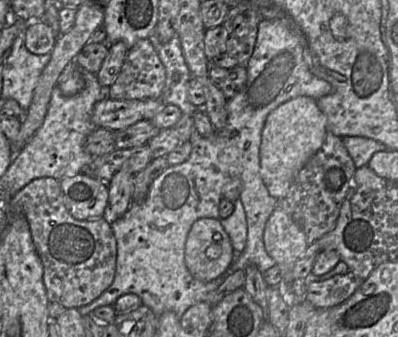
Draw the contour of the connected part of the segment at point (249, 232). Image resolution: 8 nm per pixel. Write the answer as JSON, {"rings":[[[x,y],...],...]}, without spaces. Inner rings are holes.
{"rings":[[[281,16],[274,19],[262,19],[258,24],[258,30],[257,30],[257,38],[254,46],[253,53],[251,57],[249,58],[247,64],[246,64],[246,83],[243,89],[235,95],[233,98],[227,100],[227,123],[225,127],[218,132],[215,132],[213,136],[209,138],[202,137],[195,129],[192,131],[190,136],[190,143],[192,145],[192,150],[190,153],[189,158],[178,165],[169,165],[159,176],[157,176],[153,182],[150,185],[149,191],[145,199],[141,202],[132,202],[128,210],[124,213],[123,216],[121,216],[118,219],[115,219],[111,223],[111,230],[114,235],[115,241],[116,241],[116,265],[115,265],[115,273],[114,278],[111,284],[108,286],[108,288],[94,301],[91,303],[77,308],[79,314],[81,316],[89,315],[94,309],[100,306],[104,305],[110,305],[113,306],[115,301],[122,295],[128,294],[128,293],[134,293],[138,295],[141,298],[142,305],[148,307],[152,310],[152,312],[159,317],[162,313],[166,311],[173,311],[178,319],[181,318],[183,313],[191,306],[193,306],[196,303],[199,302],[208,302],[210,303],[211,296],[213,295],[214,291],[218,288],[218,286],[224,281],[224,279],[227,277],[227,275],[221,275],[219,279],[214,279],[210,282],[201,282],[199,280],[196,280],[189,270],[186,267],[185,264],[185,243],[188,236],[188,233],[191,229],[191,226],[193,223],[200,219],[200,218],[213,218],[219,221],[219,223],[222,225],[226,233],[228,234],[233,249],[236,253],[240,253],[236,255],[236,258],[234,262],[231,264],[229,269],[225,273],[233,273],[238,270],[245,271],[246,268],[249,266],[255,266],[258,268],[258,270],[261,273],[264,273],[268,269],[270,269],[272,266],[276,265],[276,261],[267,253],[264,245],[263,240],[263,234],[264,234],[264,228],[266,225],[267,220],[273,213],[273,211],[277,208],[277,201],[278,199],[275,199],[272,197],[262,178],[260,175],[260,145],[261,145],[261,138],[262,138],[262,130],[266,121],[267,116],[269,113],[274,110],[276,107],[281,105],[282,103],[295,98],[297,96],[308,96],[315,100],[328,95],[332,91],[332,86],[329,82],[325,81],[324,79],[321,79],[317,76],[315,76],[308,67],[307,63],[305,62],[305,40],[300,33],[300,31],[293,25],[293,23],[290,21],[290,19],[287,16]],[[234,178],[240,178],[242,181],[242,191],[240,193],[240,197],[238,200],[233,202],[234,204],[234,210],[233,213],[228,218],[221,218],[219,215],[219,203],[222,199],[222,189],[225,184],[230,182]]]}

